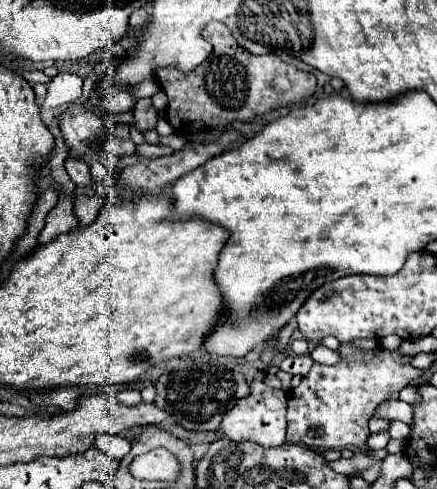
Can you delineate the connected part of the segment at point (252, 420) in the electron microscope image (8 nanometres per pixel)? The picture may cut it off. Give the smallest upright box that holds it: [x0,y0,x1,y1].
[221,372,287,448]

